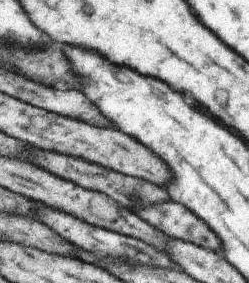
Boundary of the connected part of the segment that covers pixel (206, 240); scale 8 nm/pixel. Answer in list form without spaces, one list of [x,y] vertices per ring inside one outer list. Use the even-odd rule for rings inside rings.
[[[164,202],[158,205],[148,206],[147,208],[138,208],[135,204],[134,212],[140,219],[153,225],[156,229],[163,231],[170,239],[180,240],[194,244],[195,246],[212,250],[220,255],[221,241],[220,238],[202,221],[196,217],[187,207],[180,205],[180,203]]]

